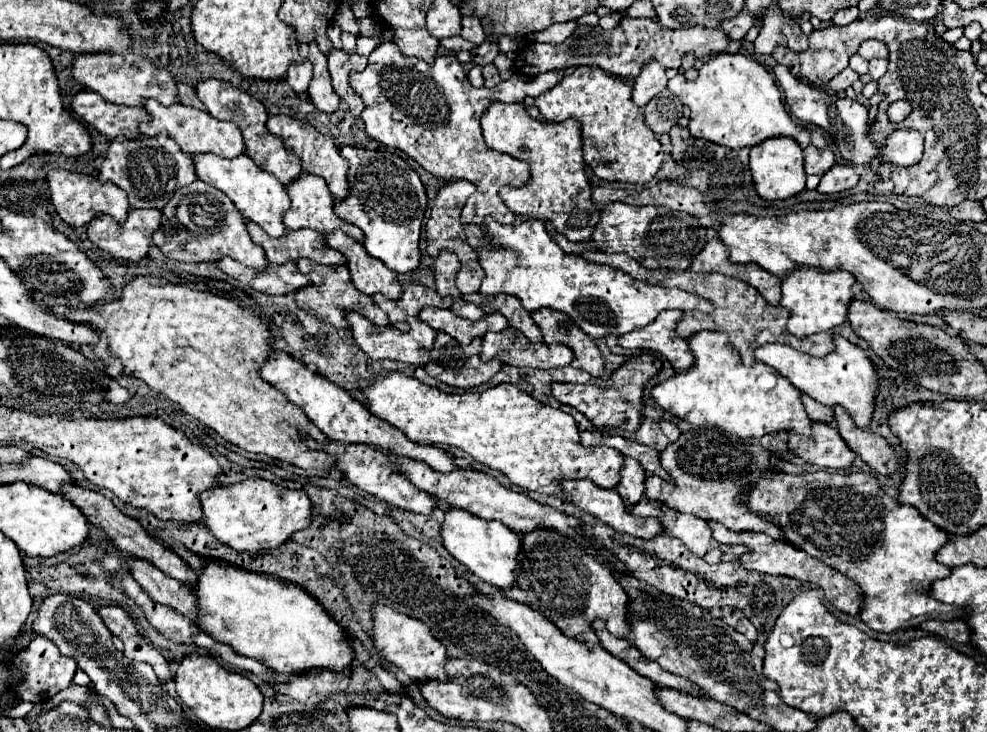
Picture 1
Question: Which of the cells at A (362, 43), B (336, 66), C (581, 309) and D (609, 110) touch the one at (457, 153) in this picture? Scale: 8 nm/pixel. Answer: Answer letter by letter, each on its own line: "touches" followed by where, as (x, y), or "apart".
A: touches (372, 51)
B: touches (355, 91)
C: touches (496, 221)
D: touches (552, 86)

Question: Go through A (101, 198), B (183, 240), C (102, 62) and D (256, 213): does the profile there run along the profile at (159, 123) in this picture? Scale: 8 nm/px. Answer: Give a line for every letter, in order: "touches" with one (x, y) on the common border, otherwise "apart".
A: apart
B: apart
C: touches (159, 102)
D: touches (220, 155)

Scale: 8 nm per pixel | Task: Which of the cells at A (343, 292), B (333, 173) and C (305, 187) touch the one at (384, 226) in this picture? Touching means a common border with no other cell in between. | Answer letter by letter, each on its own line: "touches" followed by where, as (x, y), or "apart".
A: apart
B: touches (347, 174)
C: touches (349, 222)

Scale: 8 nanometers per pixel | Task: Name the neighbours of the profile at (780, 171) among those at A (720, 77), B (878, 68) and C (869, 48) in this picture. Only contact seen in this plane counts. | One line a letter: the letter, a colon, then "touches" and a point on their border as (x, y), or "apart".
A: touches (777, 137)
B: apart
C: apart

